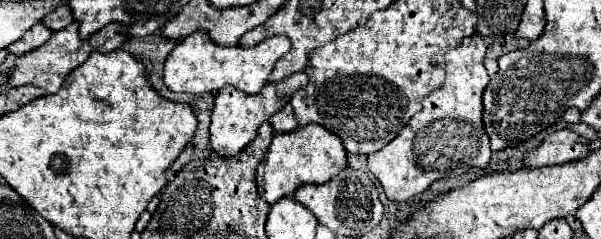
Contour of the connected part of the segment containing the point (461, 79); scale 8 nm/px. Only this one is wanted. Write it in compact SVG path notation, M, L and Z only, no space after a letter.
M474 34L446 54L444 84L422 102L422 110L382 150L368 156L368 170L380 180L386 196L406 202L424 192L434 180L448 180L470 168L484 168L490 162L490 138L482 122L482 94L490 82L484 68L484 54L495 36Z

